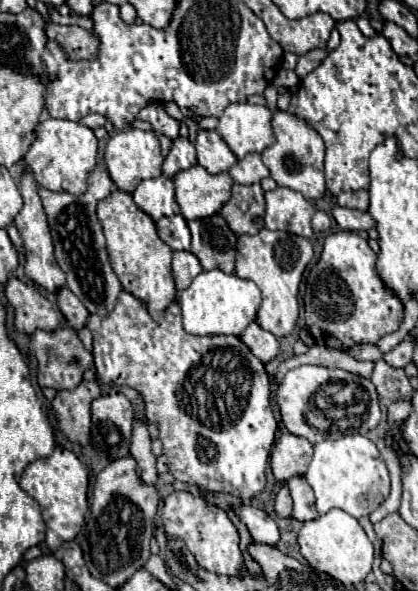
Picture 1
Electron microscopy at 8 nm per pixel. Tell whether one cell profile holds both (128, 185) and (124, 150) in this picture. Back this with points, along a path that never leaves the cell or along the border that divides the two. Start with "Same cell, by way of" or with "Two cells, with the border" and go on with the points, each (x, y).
Same cell, by way of (132, 171)

